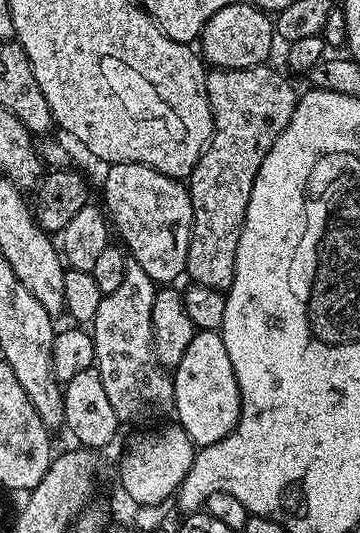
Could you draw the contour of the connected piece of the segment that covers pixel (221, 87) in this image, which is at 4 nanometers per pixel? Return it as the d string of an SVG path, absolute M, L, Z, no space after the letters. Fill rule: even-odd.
M268 64L256 65L250 69L214 69L210 68L205 75L205 86L207 87L207 95L209 96L209 106L213 112L213 138L209 144L205 146L201 152L199 163L194 167L193 173L187 178L187 188L189 190L189 198L191 199L191 207L193 208L193 234L189 240L189 250L187 251L187 263L185 264L185 273L188 280L194 285L202 285L203 287L215 287L216 289L227 291L233 285L233 276L235 275L235 255L239 247L239 235L241 228L245 222L247 215L247 203L251 199L251 187L255 175L259 175L259 167L263 163L263 159L267 155L267 151L271 151L271 147L275 143L275 139L285 130L287 123L291 123L291 115L297 106L299 96L298 90L293 90L293 85L281 73L269 69Z

